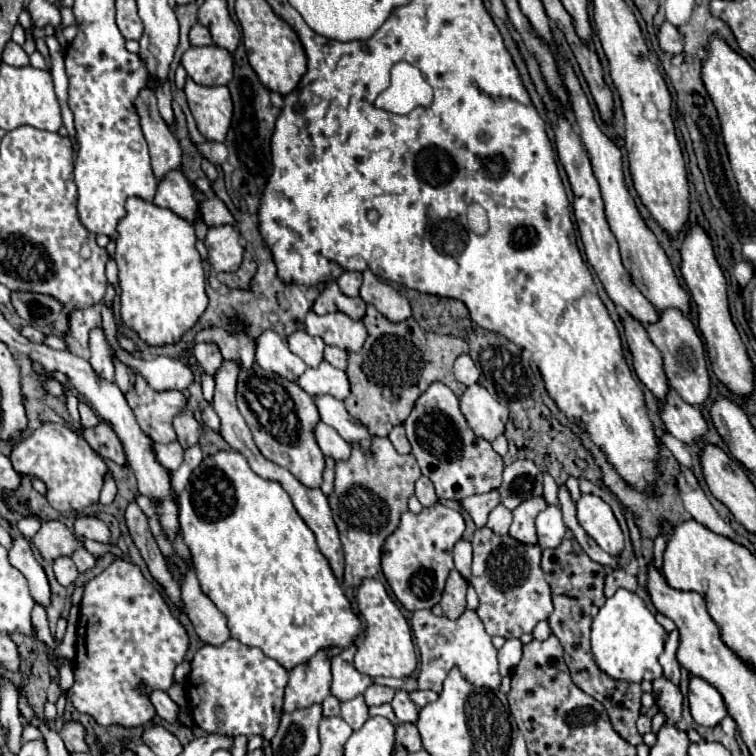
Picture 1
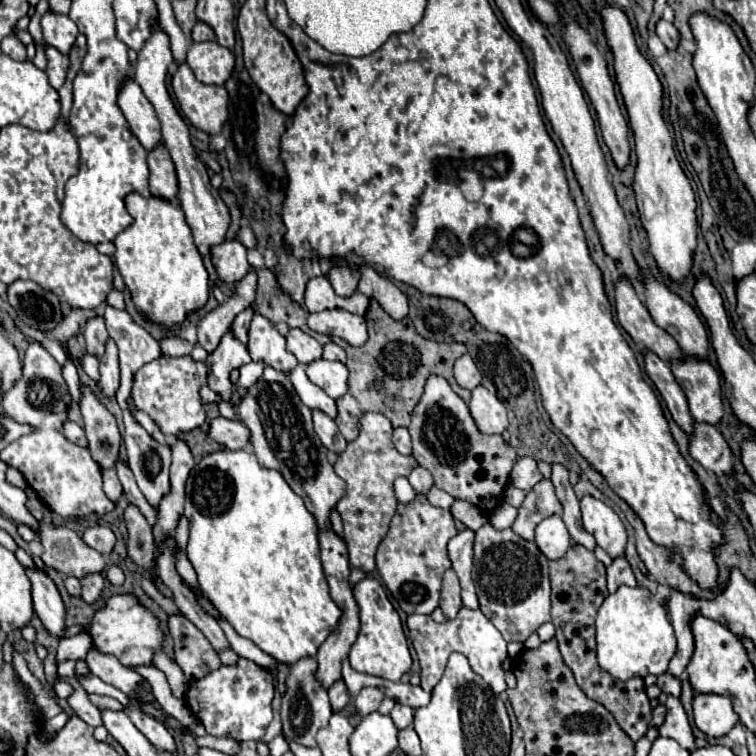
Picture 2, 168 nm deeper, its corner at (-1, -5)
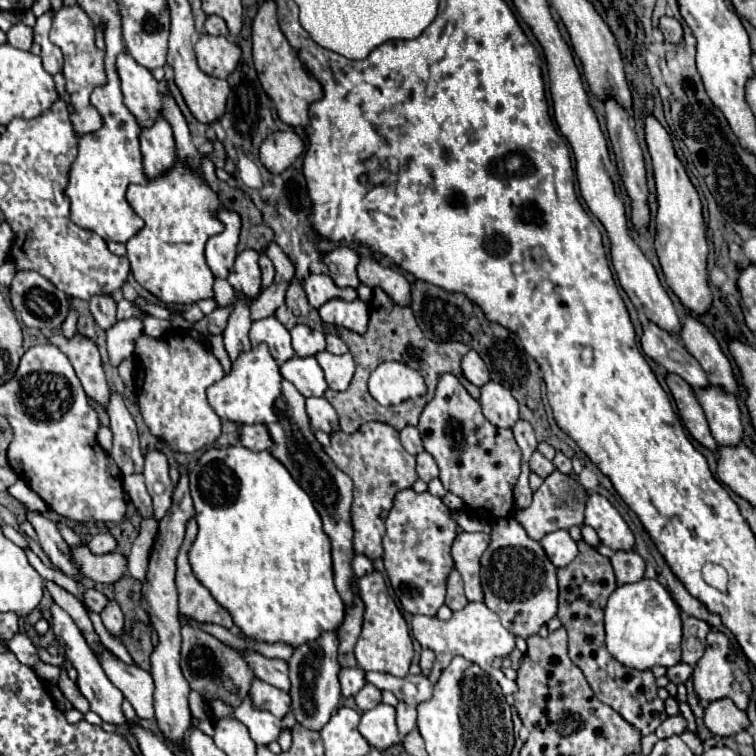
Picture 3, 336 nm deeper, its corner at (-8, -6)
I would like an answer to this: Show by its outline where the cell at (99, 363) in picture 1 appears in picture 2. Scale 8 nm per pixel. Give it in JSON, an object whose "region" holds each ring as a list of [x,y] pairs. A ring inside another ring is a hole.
{"region":[[[103,316],[89,318],[83,326],[83,336],[87,342],[87,352],[93,356],[101,356],[105,352],[105,342],[109,338],[105,328],[105,318]]]}

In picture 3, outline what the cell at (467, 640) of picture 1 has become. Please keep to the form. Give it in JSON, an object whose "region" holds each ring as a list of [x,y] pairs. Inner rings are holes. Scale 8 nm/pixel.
{"region":[[[468,603],[462,611],[456,611],[450,621],[440,621],[438,617],[414,615],[414,619],[412,619],[412,635],[416,637],[416,641],[418,641],[424,649],[434,651],[434,655],[436,655],[434,669],[432,669],[432,673],[430,673],[430,677],[428,677],[432,685],[438,683],[440,673],[450,665],[452,657],[462,655],[462,657],[466,657],[468,661],[474,661],[476,665],[480,665],[490,677],[494,677],[494,679],[500,683],[504,695],[510,695],[510,693],[516,693],[516,691],[518,691],[516,681],[510,681],[510,679],[502,673],[502,669],[494,669],[494,667],[492,667],[492,661],[494,661],[496,657],[506,657],[506,655],[512,653],[512,649],[516,647],[514,635],[510,635],[510,631],[506,631],[506,629],[502,627],[498,615],[496,615],[494,611],[490,611],[484,603]]]}

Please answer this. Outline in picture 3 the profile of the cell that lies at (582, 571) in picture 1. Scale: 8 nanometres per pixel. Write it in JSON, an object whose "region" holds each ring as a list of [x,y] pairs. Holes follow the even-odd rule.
{"region":[[[578,541],[578,549],[580,549],[578,557],[570,565],[558,569],[558,587],[560,587],[558,619],[562,621],[562,627],[568,631],[570,659],[582,669],[588,685],[602,703],[610,705],[642,735],[650,735],[668,717],[664,711],[664,703],[658,699],[656,679],[650,669],[636,671],[620,665],[608,653],[604,643],[604,607],[606,599],[616,589],[610,559],[602,557],[594,547],[586,545],[584,541]]]}

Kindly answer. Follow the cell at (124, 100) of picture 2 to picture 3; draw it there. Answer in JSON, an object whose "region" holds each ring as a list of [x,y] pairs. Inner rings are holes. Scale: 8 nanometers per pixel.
{"region":[[[128,53],[118,55],[116,67],[120,75],[124,105],[136,117],[142,129],[152,127],[162,111],[162,95],[158,91],[158,81]]]}

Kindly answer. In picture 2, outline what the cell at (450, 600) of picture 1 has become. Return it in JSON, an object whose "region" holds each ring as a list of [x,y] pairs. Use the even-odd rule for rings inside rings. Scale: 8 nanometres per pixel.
{"region":[[[447,570],[443,574],[443,588],[441,588],[441,602],[439,602],[439,606],[447,618],[455,618],[461,608],[459,592],[461,592],[461,588],[459,588],[459,580],[457,580],[455,570]]]}

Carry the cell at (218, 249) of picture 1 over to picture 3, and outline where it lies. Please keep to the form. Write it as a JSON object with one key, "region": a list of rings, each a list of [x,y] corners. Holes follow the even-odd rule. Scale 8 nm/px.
{"region":[[[246,249],[238,253],[230,275],[228,283],[238,291],[244,293],[252,299],[258,297],[260,293],[260,267],[258,267],[258,253],[254,249]]]}

